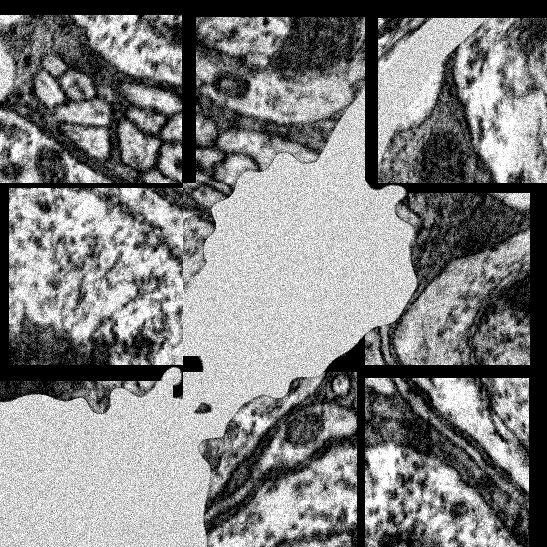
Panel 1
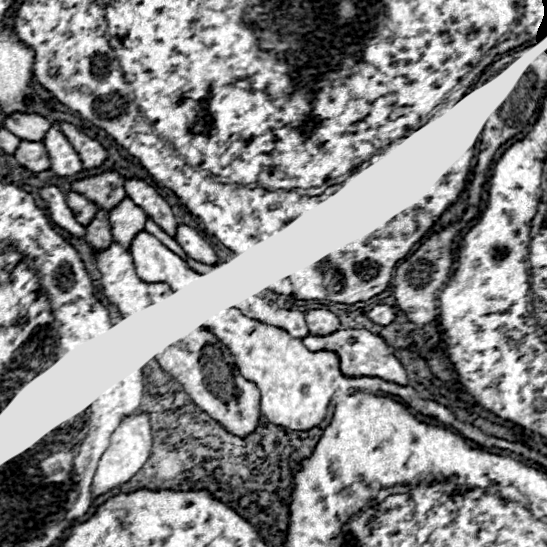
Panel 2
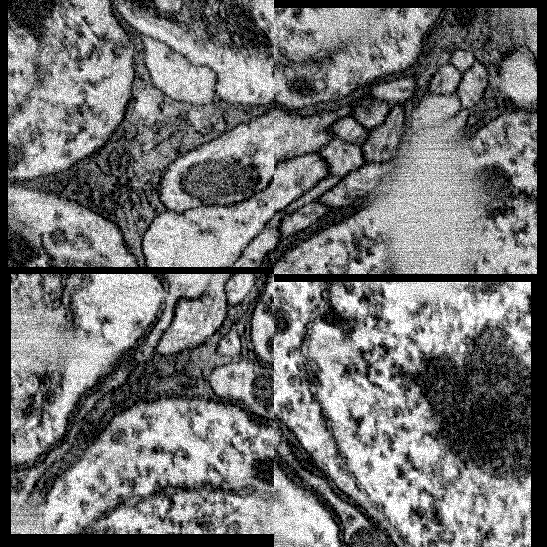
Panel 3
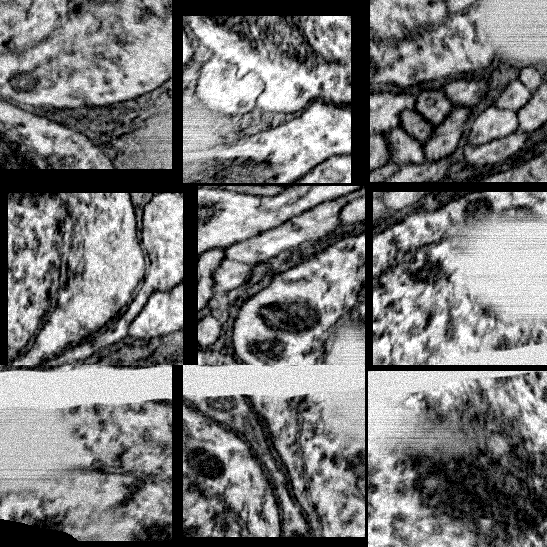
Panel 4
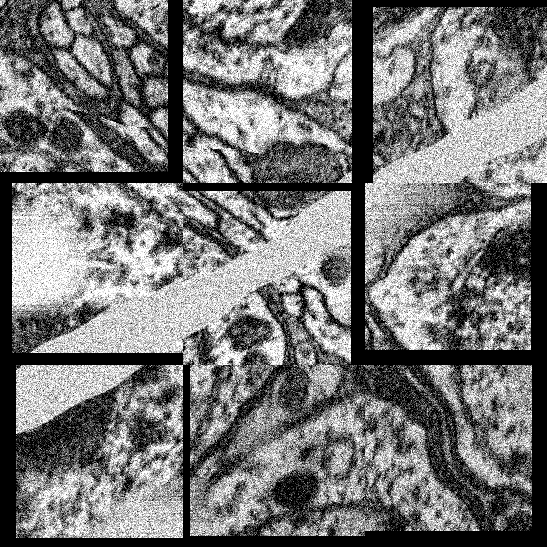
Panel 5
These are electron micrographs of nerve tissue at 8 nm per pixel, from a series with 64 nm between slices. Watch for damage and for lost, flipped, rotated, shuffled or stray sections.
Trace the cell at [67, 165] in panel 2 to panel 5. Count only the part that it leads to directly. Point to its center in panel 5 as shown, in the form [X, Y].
[90, 54]

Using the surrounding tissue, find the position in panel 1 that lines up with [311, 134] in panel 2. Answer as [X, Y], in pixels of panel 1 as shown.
[143, 345]

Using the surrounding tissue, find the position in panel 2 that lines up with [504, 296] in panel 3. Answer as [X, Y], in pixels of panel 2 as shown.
[206, 16]

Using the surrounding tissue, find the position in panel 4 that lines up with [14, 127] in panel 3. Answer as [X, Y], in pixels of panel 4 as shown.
[31, 56]

